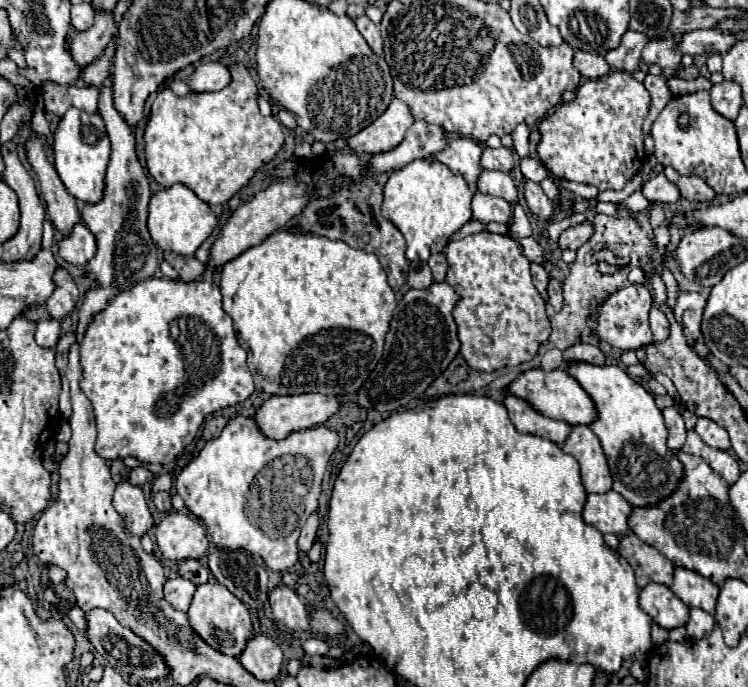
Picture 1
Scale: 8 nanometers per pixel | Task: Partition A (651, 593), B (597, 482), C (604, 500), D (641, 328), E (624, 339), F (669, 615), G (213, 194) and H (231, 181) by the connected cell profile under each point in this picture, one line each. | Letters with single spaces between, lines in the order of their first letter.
A F
B
C
D E
G H

